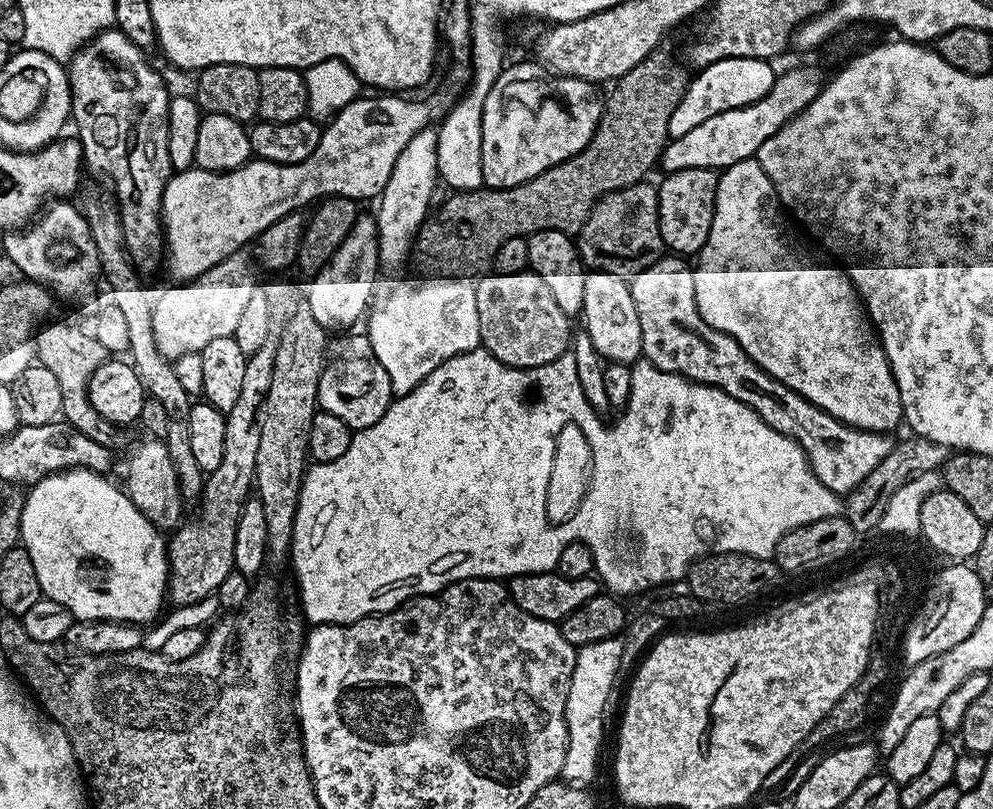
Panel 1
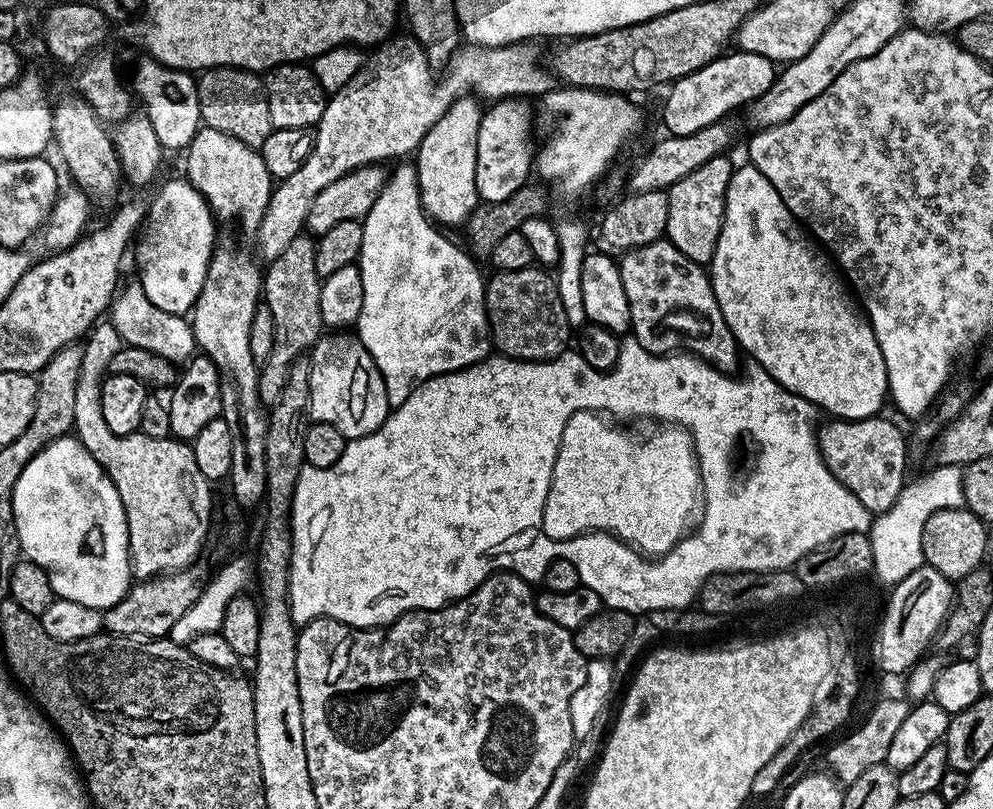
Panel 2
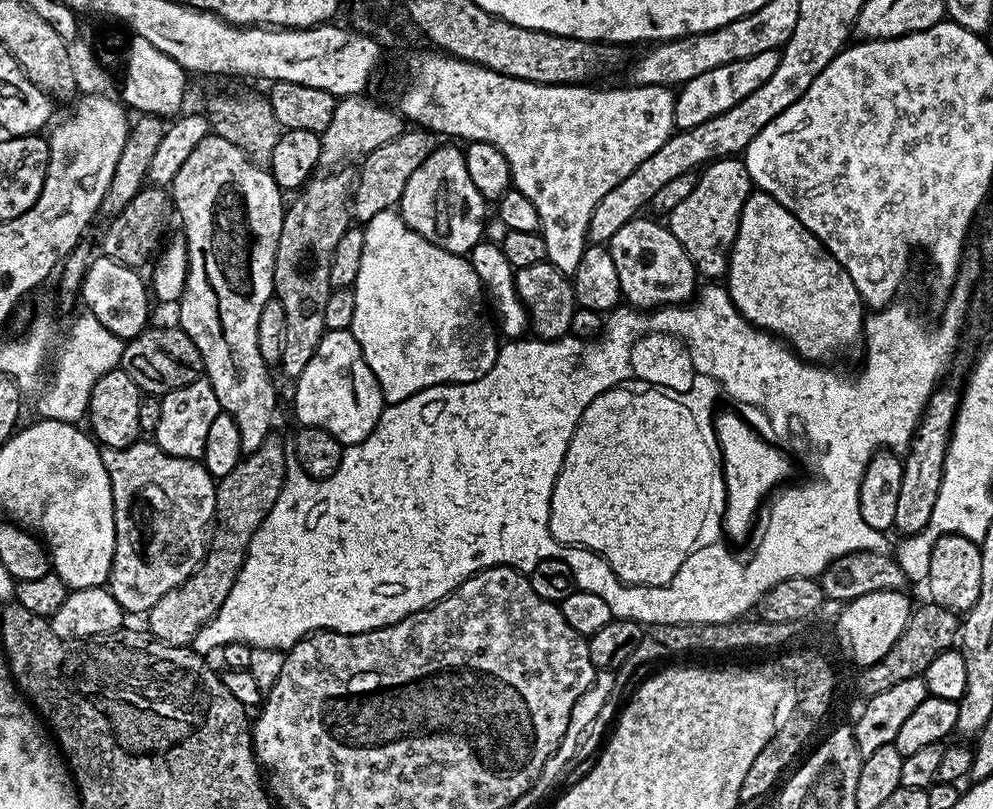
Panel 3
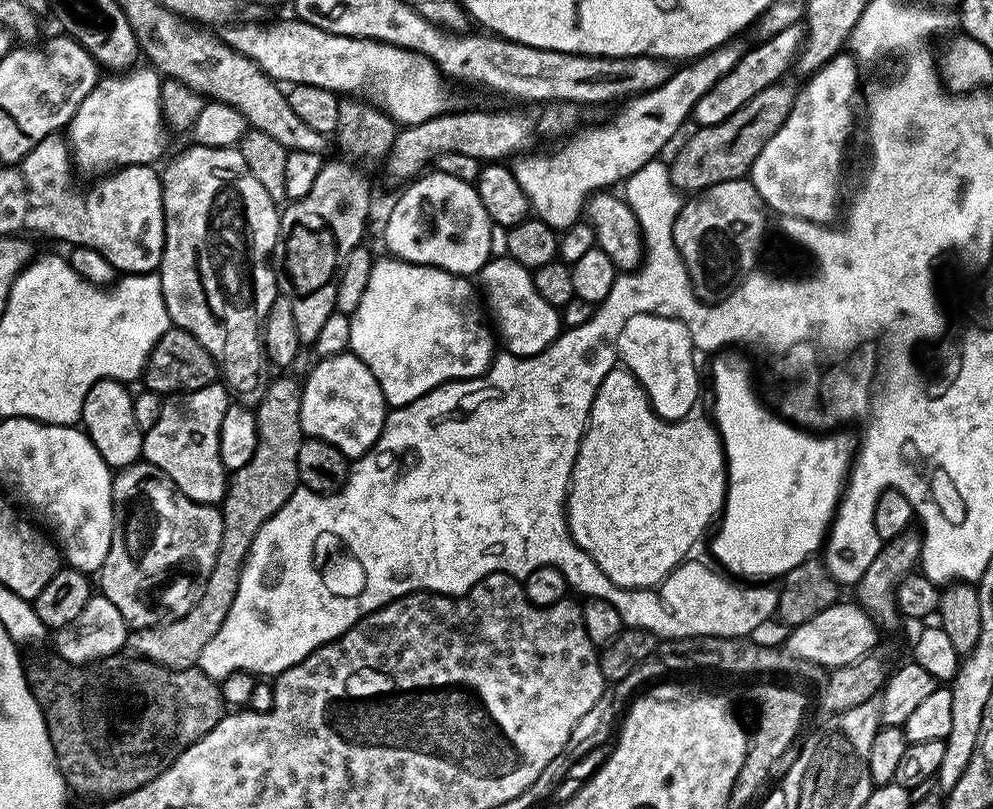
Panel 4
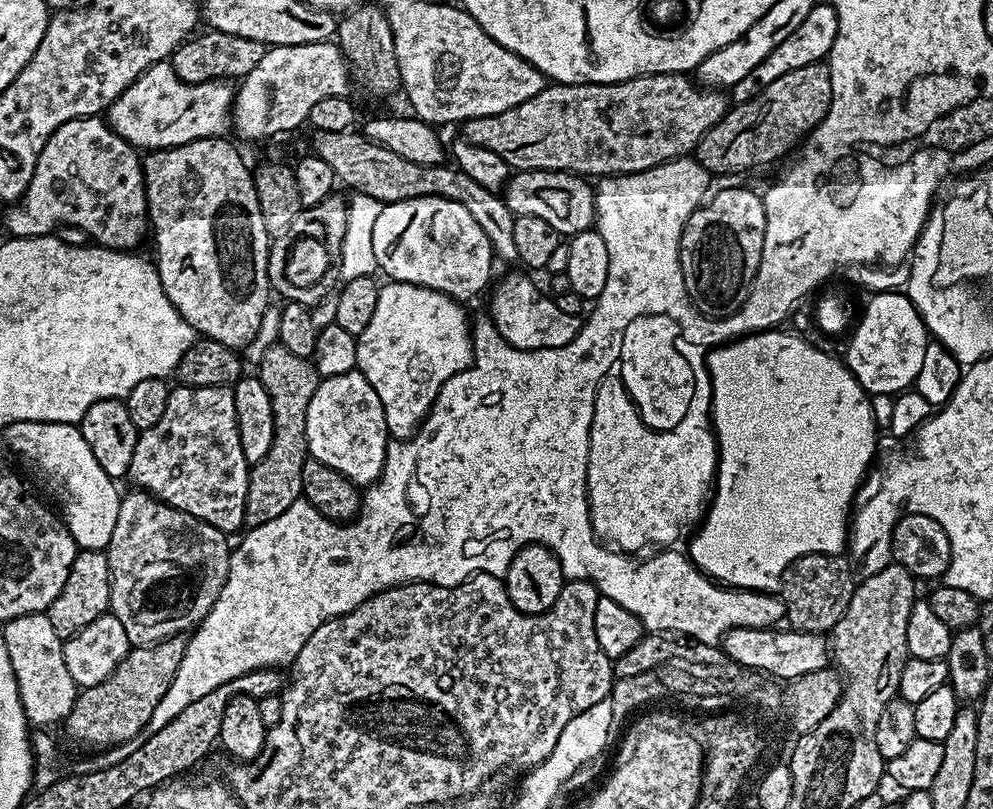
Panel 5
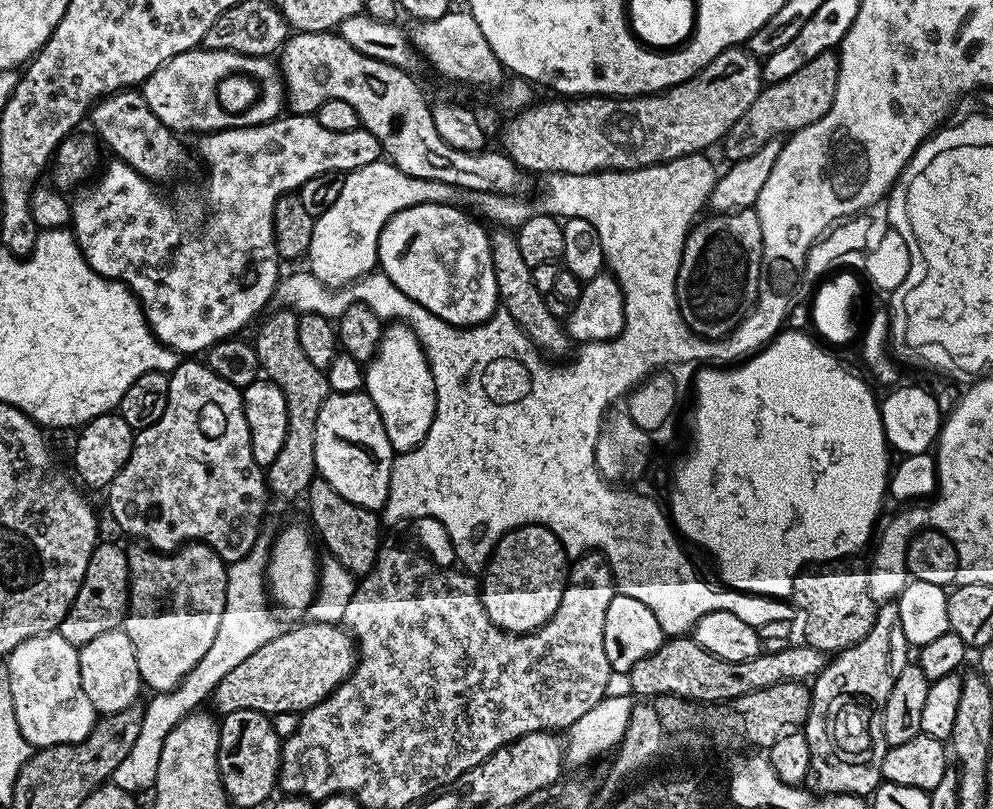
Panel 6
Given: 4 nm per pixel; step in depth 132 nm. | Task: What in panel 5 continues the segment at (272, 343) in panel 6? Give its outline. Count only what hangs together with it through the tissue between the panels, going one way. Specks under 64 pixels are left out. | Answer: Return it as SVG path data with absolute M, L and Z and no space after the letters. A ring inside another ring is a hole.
M275 343L264 352L258 365L258 375L266 394L270 394L270 407L274 410L274 442L262 462L251 465L248 473L246 514L244 523L248 528L257 528L270 518L278 518L302 496L302 466L310 459L306 438L306 410L314 390L318 390L321 377L309 358L298 358L290 354L280 343Z

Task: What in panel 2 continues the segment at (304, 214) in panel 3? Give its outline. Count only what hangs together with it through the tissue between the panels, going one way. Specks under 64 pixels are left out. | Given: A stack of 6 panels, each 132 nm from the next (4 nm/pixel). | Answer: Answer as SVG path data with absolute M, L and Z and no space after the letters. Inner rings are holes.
M302 234L278 254L267 265L262 276L262 303L274 314L274 350L270 358L259 365L256 385L261 401L279 400L286 386L286 378L292 365L301 359L320 339L326 325L320 309L320 285L322 278L316 273L314 254L316 240L311 235Z

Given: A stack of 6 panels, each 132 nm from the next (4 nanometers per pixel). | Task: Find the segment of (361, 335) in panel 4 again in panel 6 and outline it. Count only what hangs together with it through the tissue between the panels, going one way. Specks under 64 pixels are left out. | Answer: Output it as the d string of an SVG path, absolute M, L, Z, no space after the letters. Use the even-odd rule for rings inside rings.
M392 322L385 327L378 350L365 367L363 391L374 402L386 426L393 453L410 452L426 438L436 409L434 378L424 348L406 324Z

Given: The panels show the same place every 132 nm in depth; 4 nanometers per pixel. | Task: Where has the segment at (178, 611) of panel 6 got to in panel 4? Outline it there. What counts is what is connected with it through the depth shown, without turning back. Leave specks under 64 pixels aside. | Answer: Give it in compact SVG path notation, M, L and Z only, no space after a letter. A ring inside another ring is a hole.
M137 462L113 475L112 513L116 525L112 528L112 549L106 554L106 562L98 573L99 591L118 606L118 614L122 614L132 630L159 628L182 618L182 614L190 614L206 586L206 578L210 578L210 570L214 570L214 558L218 558L218 546L222 542L220 508L186 498L172 479L158 470L158 466Z

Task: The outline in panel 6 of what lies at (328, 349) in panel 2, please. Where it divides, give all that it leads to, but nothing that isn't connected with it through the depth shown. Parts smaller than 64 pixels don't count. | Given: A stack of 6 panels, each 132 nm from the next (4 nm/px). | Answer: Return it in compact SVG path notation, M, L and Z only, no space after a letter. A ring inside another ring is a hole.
M334 392L322 402L314 434L314 458L319 479L330 482L342 498L371 512L379 513L383 509L388 501L394 453L390 438L386 438L386 426L367 392Z

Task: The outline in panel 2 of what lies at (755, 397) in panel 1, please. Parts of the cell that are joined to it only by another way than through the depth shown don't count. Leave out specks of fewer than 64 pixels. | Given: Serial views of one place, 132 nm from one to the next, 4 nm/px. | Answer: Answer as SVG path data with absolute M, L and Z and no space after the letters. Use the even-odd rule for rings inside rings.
M661 238L624 253L618 267L626 302L630 302L630 332L643 348L663 357L687 349L720 372L737 371L742 349L718 306L709 273L701 265L686 258L667 238ZM877 414L865 420L828 418L816 433L816 443L829 470L873 514L884 513L894 506L906 485L904 467L908 464L908 448L899 426L882 417Z

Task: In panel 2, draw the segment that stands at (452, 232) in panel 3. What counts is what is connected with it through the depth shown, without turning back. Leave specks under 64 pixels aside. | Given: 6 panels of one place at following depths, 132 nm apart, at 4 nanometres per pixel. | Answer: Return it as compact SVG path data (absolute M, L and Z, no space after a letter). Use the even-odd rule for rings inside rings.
M471 95L455 100L446 114L434 122L414 153L420 201L424 204L425 212L440 226L463 225L478 203L474 170L478 158L478 126L482 115L479 103L481 101Z

